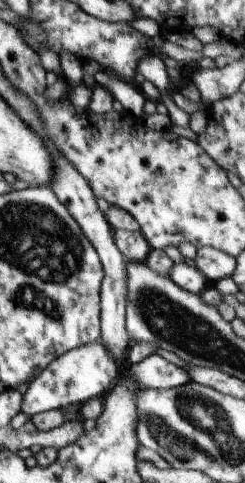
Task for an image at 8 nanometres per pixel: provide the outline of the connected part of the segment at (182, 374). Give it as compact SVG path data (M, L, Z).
M159 354L149 355L140 363L132 363L128 377L140 387L154 389L172 389L192 381L188 371L168 362Z

